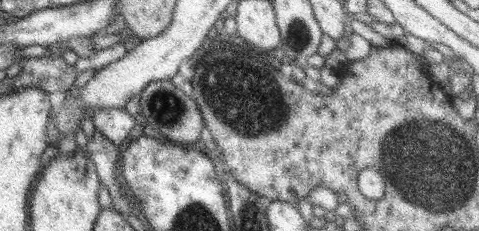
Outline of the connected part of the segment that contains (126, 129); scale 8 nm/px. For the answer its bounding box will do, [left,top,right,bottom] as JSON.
[91,108,134,144]

